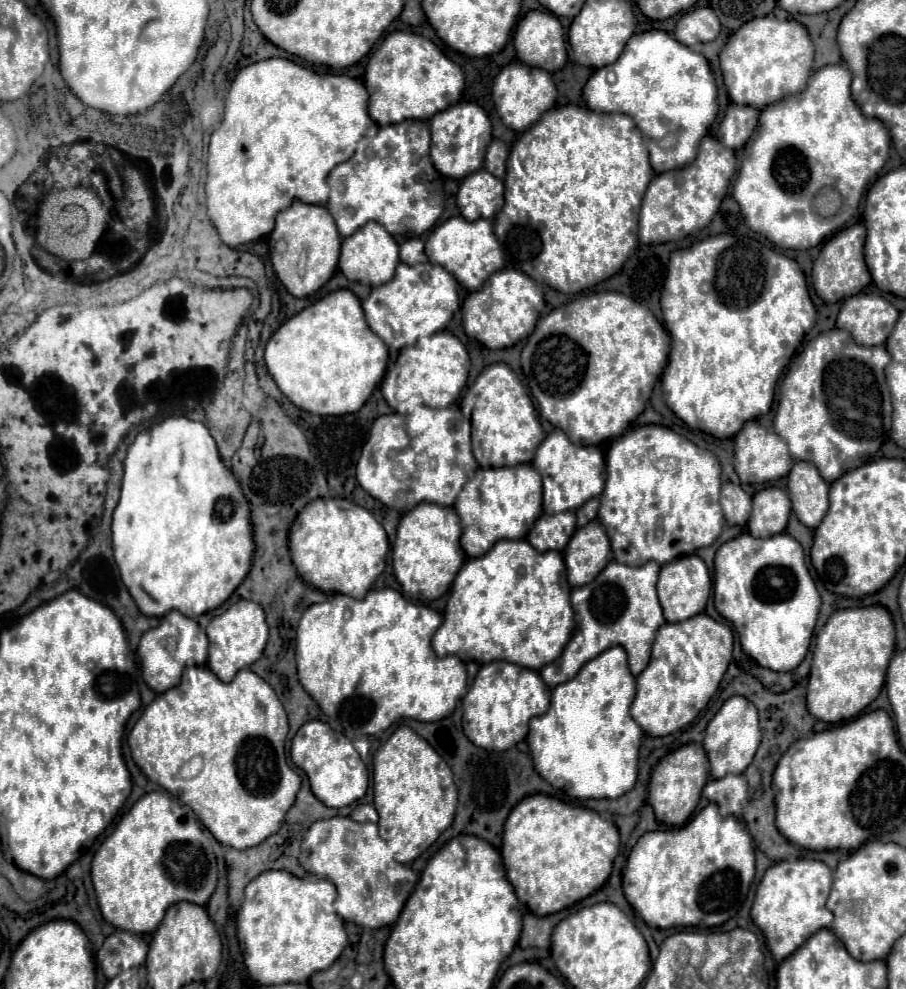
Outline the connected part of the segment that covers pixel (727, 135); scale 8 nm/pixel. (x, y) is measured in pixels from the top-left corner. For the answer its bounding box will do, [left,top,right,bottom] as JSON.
[717,105,759,151]

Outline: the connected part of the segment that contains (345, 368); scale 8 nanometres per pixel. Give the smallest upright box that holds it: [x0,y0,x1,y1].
[265,289,387,415]

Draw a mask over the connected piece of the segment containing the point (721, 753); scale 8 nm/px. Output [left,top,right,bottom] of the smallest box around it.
[702,695,761,779]

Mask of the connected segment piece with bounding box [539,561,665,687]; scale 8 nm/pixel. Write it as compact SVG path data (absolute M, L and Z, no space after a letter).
M611 561L595 581L573 589L571 593L571 605L575 611L575 621L579 629L575 631L573 639L565 647L563 655L553 661L551 665L541 669L541 677L549 687L557 687L563 681L569 681L575 677L575 673L591 659L595 659L599 653L607 651L609 647L623 645L629 657L629 669L633 675L639 675L649 659L651 659L651 645L655 641L657 629L665 623L663 609L657 599L655 581L659 575L659 565L655 561L649 561L643 567L629 567L617 561Z

